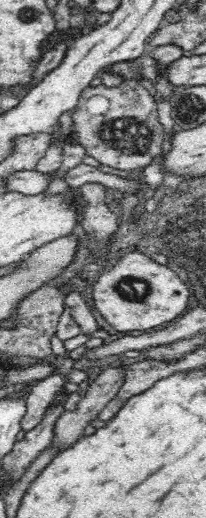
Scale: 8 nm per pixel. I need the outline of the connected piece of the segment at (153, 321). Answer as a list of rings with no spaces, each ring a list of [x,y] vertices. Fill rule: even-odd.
[[[138,251],[113,262],[108,272],[93,283],[96,310],[119,333],[152,330],[185,313],[190,296],[184,280],[167,265],[162,265]]]

